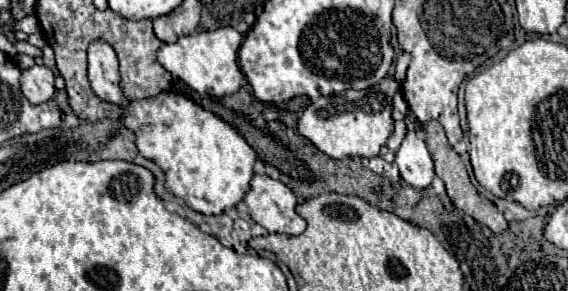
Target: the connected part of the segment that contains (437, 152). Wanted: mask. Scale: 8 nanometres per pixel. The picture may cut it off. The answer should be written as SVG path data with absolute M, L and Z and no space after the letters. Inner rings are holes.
M431 120L431 122L425 124L425 142L427 142L427 148L429 148L431 158L433 158L433 164L435 164L435 174L445 182L445 188L447 188L447 194L449 194L451 202L453 202L457 208L461 208L465 214L473 216L479 224L485 224L487 228L491 228L493 232L503 232L503 230L507 230L507 220L505 220L503 214L497 210L497 206L495 206L491 200L487 200L485 196L481 196L481 194L477 192L477 188L471 184L463 160L461 160L459 154L449 146L447 136L445 136L445 130L443 130L443 126L441 126L437 120Z

